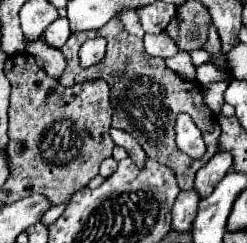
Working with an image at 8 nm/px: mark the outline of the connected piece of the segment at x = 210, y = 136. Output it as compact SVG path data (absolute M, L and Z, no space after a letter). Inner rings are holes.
M111 19L99 31L73 33L69 37L69 41L63 45L61 53L67 57L67 71L63 73L63 79L59 79L59 83L65 87L73 87L77 83L103 79L111 89L113 127L133 135L139 141L139 145L143 147L143 151L147 153L147 157L173 169L181 191L193 189L195 173L199 171L199 167L209 161L209 153L219 151L219 147L217 147L219 123L217 123L215 115L211 113L211 109L203 103L203 90L199 87L199 83L181 79L179 75L166 67L163 58L145 55L147 53L143 49L143 41L139 37L127 33L119 19ZM91 37L105 37L107 39L107 55L99 65L83 69L79 65L77 51ZM193 89L195 89L195 95ZM179 113L189 113L193 123L201 129L203 141L207 145L207 151L201 159L191 159L191 157L183 155L179 151L179 147L175 145L175 117Z

